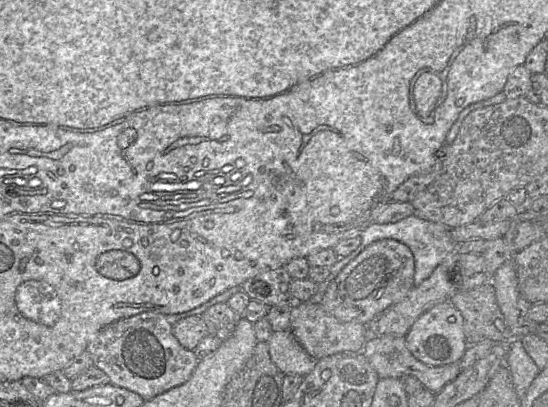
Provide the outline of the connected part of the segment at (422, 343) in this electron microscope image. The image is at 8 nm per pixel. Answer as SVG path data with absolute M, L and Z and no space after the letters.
M450 300L441 302L422 314L405 336L406 346L419 361L430 366L459 363L467 347L463 317Z

